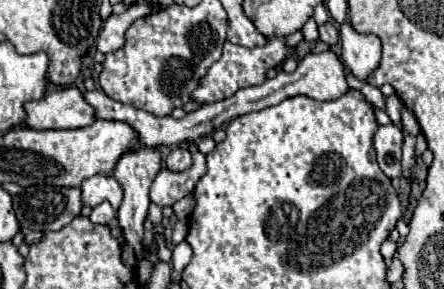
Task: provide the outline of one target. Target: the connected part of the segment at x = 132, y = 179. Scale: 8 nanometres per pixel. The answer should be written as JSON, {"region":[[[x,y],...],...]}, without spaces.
{"region":[[[136,148],[130,150],[126,154],[122,154],[112,170],[112,176],[122,184],[124,188],[124,202],[118,208],[118,222],[120,228],[124,232],[124,260],[126,264],[132,268],[138,264],[138,260],[144,258],[142,254],[142,232],[144,232],[144,220],[146,220],[146,212],[150,206],[150,198],[148,198],[148,190],[154,182],[154,176],[160,170],[160,162],[162,162],[162,154],[158,152],[158,148]]]}

